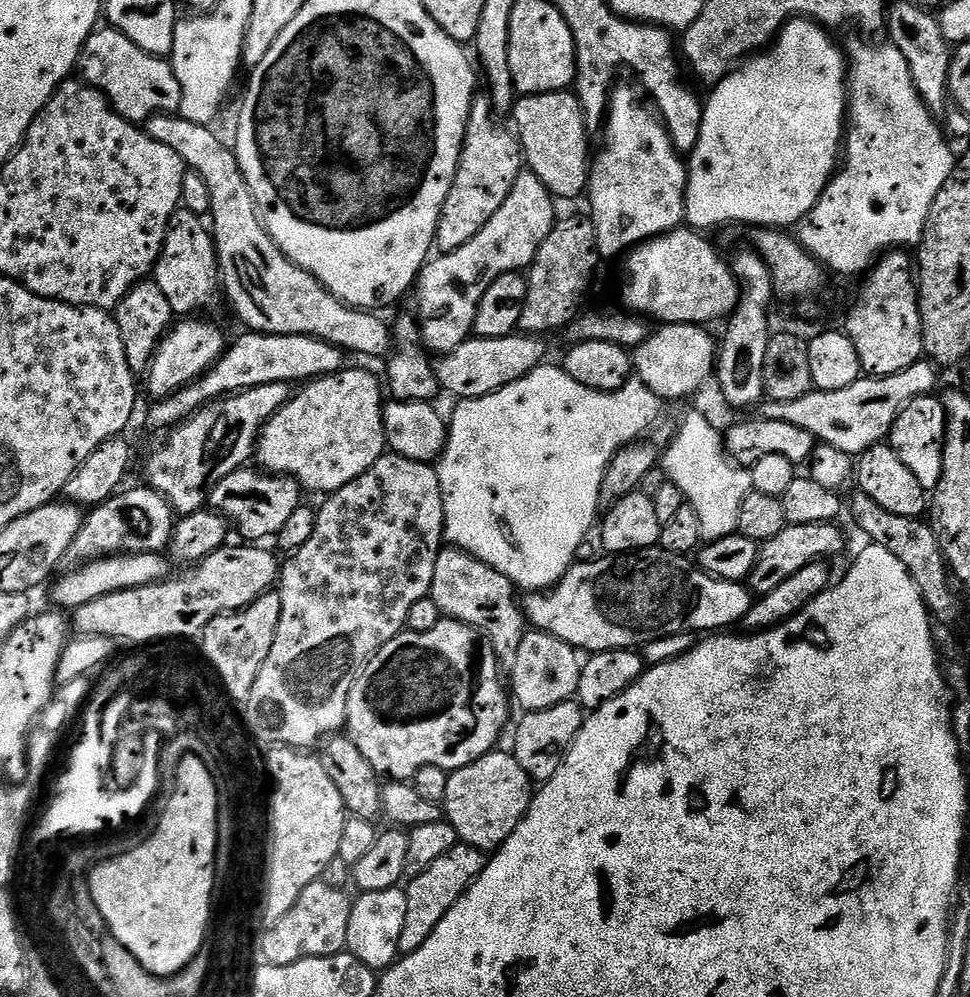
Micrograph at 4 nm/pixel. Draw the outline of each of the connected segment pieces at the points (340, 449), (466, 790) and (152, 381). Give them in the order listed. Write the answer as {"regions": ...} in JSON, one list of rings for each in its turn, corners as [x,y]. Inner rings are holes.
{"regions":[[[[345,367],[343,370],[336,372],[333,376],[322,376],[319,380],[314,380],[303,385],[302,392],[297,391],[289,400],[288,404],[282,410],[271,417],[268,423],[264,425],[260,439],[258,441],[258,460],[262,465],[263,471],[268,474],[279,474],[282,476],[292,476],[300,483],[301,489],[312,492],[324,492],[323,494],[331,494],[337,492],[342,486],[346,486],[350,482],[354,482],[354,478],[358,478],[362,474],[366,474],[366,470],[370,470],[370,466],[374,466],[374,462],[378,462],[380,456],[386,452],[386,437],[384,435],[384,410],[386,407],[386,392],[382,387],[382,380],[375,376],[372,372],[367,372],[364,368]]],[[[500,751],[487,752],[478,762],[470,762],[470,766],[462,766],[451,773],[442,805],[443,815],[448,824],[454,826],[457,837],[465,844],[481,848],[485,854],[495,853],[506,838],[514,834],[528,813],[534,795],[534,782],[526,770],[518,766],[515,755],[511,751]]],[[[184,318],[179,321],[160,341],[160,347],[152,358],[152,363],[146,373],[148,392],[157,401],[181,392],[188,384],[194,383],[205,376],[226,351],[224,332],[216,324],[211,324],[204,318]]]]}

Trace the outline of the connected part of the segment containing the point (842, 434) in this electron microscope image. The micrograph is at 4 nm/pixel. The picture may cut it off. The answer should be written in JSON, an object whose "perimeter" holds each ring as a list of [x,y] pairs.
{"perimeter":[[[922,358],[906,370],[898,370],[898,374],[858,379],[846,386],[846,390],[813,390],[794,402],[773,400],[763,405],[762,416],[766,420],[790,422],[790,426],[798,426],[815,436],[821,445],[836,447],[850,457],[859,458],[866,450],[891,437],[898,414],[902,414],[911,400],[937,391],[935,371],[937,369]]]}

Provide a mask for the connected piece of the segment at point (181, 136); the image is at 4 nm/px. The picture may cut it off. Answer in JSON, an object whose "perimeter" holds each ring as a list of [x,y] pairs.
{"perimeter":[[[179,114],[153,116],[146,124],[147,139],[173,148],[185,165],[191,171],[202,174],[206,186],[210,186],[210,231],[212,239],[216,241],[216,254],[220,258],[222,288],[226,293],[226,300],[228,296],[233,310],[245,324],[243,327],[253,332],[264,332],[268,336],[313,336],[330,342],[335,348],[343,348],[348,354],[357,352],[360,356],[387,357],[394,348],[391,327],[387,323],[384,325],[376,317],[379,315],[375,311],[344,304],[318,278],[314,278],[306,270],[299,268],[293,260],[288,260],[286,254],[282,254],[282,250],[276,245],[274,238],[270,238],[264,223],[260,221],[256,200],[248,188],[246,178],[240,173],[240,163],[235,151],[229,145],[227,148],[212,130],[207,124],[190,122]]]}

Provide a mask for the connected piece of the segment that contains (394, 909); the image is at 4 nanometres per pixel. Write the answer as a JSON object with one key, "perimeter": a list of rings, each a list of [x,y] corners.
{"perimeter":[[[397,886],[390,890],[360,892],[352,901],[350,927],[346,929],[347,951],[358,962],[373,970],[387,970],[396,963],[401,955],[400,939],[406,926],[406,902],[408,893]]]}

